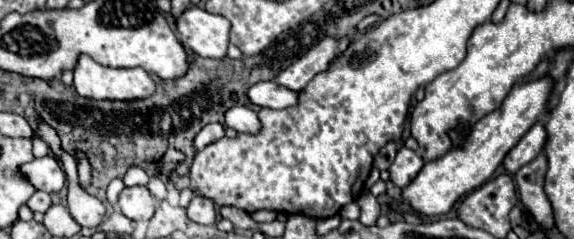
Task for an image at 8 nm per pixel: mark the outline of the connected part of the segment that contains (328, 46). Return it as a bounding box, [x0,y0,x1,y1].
[275,40,337,92]

